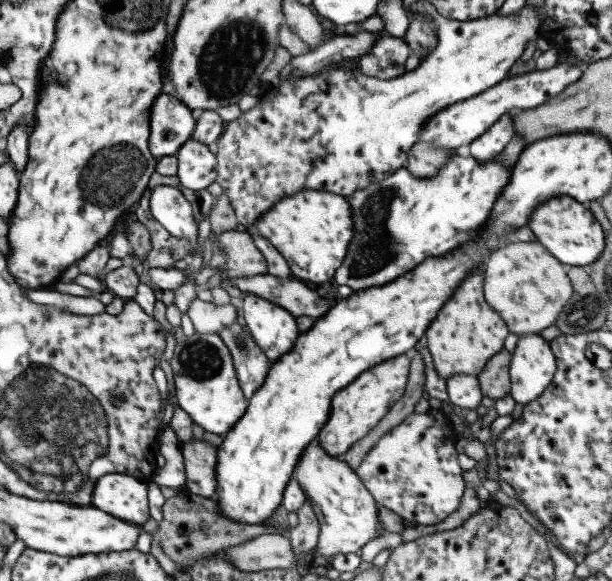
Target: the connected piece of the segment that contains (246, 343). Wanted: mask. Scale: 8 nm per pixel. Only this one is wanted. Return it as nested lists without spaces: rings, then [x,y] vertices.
[[[233,322],[231,325],[219,329],[217,334],[223,345],[229,350],[234,375],[243,398],[248,401],[249,397],[261,388],[271,361],[253,341],[246,326]]]

